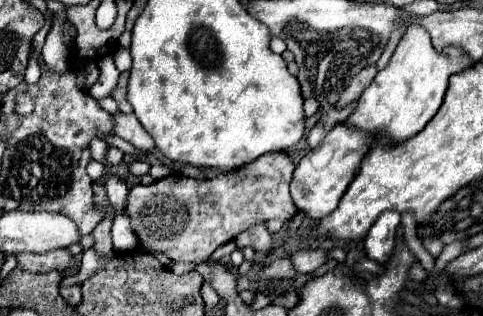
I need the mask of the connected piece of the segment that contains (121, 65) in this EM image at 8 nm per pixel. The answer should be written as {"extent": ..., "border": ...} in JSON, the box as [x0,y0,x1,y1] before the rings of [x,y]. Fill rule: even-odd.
{"extent":[114,49,132,71],"border":[[[118,49],[118,51],[114,53],[114,63],[116,63],[116,69],[118,69],[118,71],[128,71],[128,69],[130,69],[130,63],[132,63],[130,51],[128,51],[128,49]]]}

